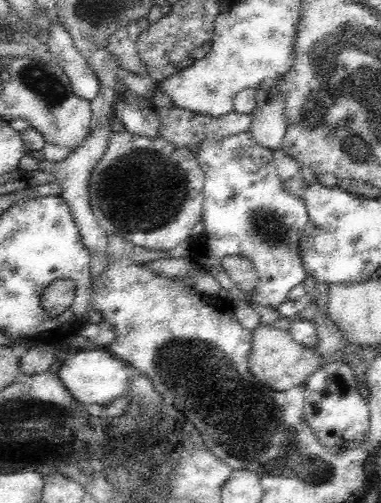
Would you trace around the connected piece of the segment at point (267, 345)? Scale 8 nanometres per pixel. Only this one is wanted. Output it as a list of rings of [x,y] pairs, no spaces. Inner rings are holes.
[[[259,324],[252,331],[251,351],[248,357],[250,372],[274,391],[285,392],[305,384],[307,378],[323,365],[323,361],[322,355],[319,355],[314,348],[297,343],[288,330],[277,329],[272,324]]]

